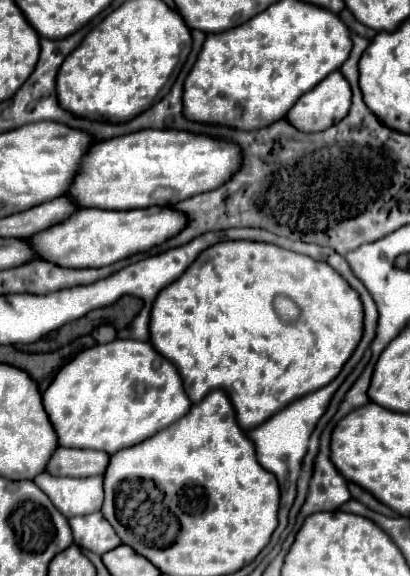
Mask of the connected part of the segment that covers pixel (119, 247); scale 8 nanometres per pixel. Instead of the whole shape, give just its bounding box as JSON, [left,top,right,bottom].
[30,206,186,268]

